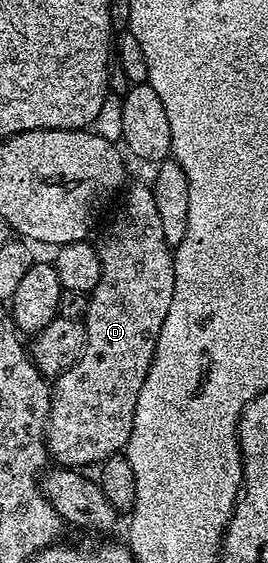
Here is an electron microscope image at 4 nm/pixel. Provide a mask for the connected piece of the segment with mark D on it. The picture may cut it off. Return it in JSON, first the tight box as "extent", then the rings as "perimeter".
{"extent":[45,183,175,470],"perimeter":[[[145,183],[137,184],[127,192],[124,193],[125,205],[114,214],[113,221],[102,230],[101,237],[95,240],[101,277],[92,292],[88,293],[89,309],[83,317],[85,349],[77,363],[51,384],[45,446],[58,465],[74,470],[88,469],[88,464],[100,465],[107,457],[118,455],[129,443],[139,390],[143,390],[143,382],[153,361],[167,310],[171,310],[171,298],[175,294],[173,252],[167,238],[163,238],[163,225],[159,219],[159,209],[155,207],[153,189]]]}

